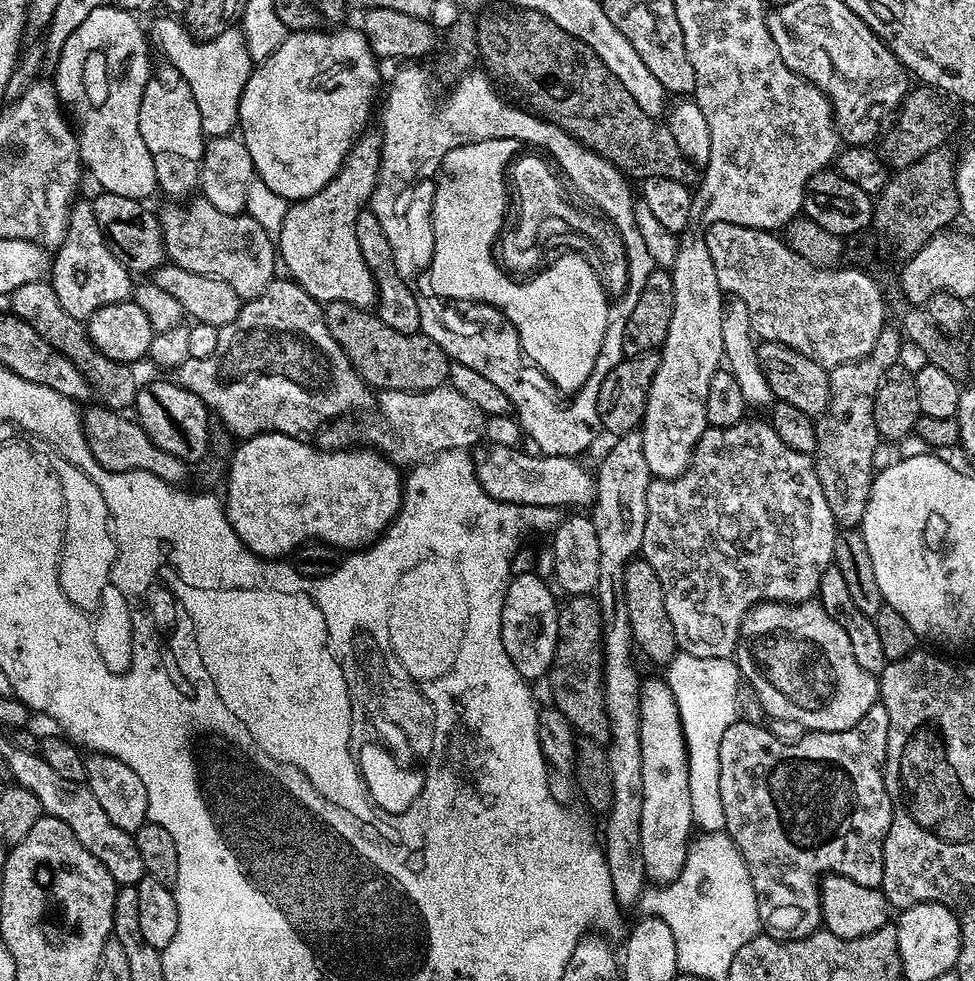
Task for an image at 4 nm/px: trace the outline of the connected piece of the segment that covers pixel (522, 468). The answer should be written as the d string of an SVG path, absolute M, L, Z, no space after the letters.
M493 444L485 447L484 457L475 461L476 477L486 494L501 504L529 504L530 506L546 506L547 508L567 509L567 504L573 504L573 509L584 510L596 499L596 478L591 471L587 472L579 463L579 459L570 456L546 456L528 452L520 452L519 447L498 446Z

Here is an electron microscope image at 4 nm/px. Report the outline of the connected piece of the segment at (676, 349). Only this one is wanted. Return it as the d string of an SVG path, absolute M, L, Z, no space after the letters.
M685 235L676 257L672 260L670 275L672 277L672 317L668 333L659 349L660 365L658 374L654 374L654 382L650 382L650 390L646 398L646 410L638 429L642 438L642 454L646 454L646 466L653 477L658 480L673 480L688 469L692 457L692 448L702 438L705 428L709 427L706 418L706 393L710 391L710 378L721 371L725 359L722 340L722 306L725 293L720 288L712 288L708 280L712 280L712 272L700 272L700 256L704 256L703 235Z

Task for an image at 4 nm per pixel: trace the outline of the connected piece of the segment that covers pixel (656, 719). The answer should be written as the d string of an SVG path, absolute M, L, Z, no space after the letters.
M645 679L640 685L640 749L642 750L642 858L649 881L663 886L678 878L686 862L688 846L694 836L690 810L690 778L688 777L688 750L678 702L670 690L667 679Z

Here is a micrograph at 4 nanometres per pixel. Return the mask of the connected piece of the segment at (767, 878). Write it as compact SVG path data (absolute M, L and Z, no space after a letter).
M877 702L866 710L866 714L850 730L841 732L813 732L803 733L801 740L791 744L788 740L779 740L772 732L767 732L760 724L751 724L744 718L737 718L730 730L722 734L722 746L718 750L720 759L720 777L718 787L722 789L722 810L726 814L724 827L738 846L742 858L746 862L746 870L750 870L750 882L754 882L754 894L758 898L758 914L761 925L769 933L779 934L784 938L803 940L811 932L821 927L820 919L820 882L825 874L845 876L862 886L879 888L882 882L882 870L884 869L884 839L890 830L892 821L892 803L888 797L888 791L884 785L884 763L886 762L886 746L888 745L888 727L890 726L890 714L886 706Z

